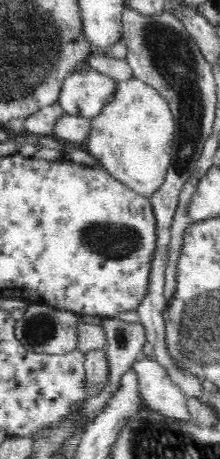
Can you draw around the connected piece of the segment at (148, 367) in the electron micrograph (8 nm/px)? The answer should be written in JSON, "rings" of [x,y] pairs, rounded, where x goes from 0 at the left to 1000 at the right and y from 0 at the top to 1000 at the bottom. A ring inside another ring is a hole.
{"rings":[[[645,773],[632,778],[641,778],[641,782],[614,786],[605,800],[614,800],[614,808],[623,808],[632,854],[650,871],[650,882],[705,902],[777,908],[782,913],[795,911],[818,922],[873,917],[868,900],[845,882],[845,861],[764,824],[755,817],[759,806],[741,804],[700,780],[686,782],[686,778]]]}

